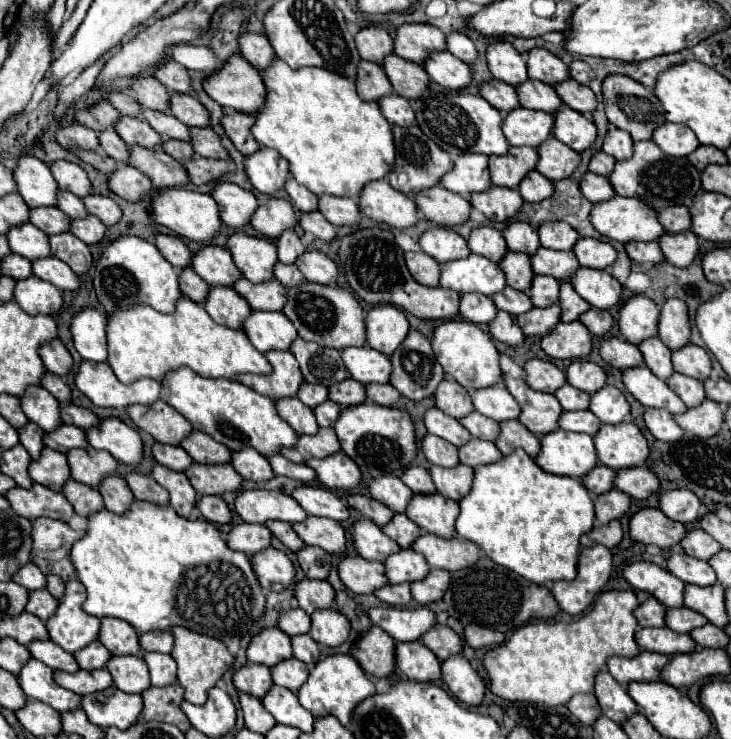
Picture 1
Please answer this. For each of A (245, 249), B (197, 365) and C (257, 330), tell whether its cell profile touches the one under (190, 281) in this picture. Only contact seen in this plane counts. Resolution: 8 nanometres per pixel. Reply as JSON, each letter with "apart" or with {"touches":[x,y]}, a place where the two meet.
{"A":"apart","B":{"touches":[192,300]},"C":"apart"}

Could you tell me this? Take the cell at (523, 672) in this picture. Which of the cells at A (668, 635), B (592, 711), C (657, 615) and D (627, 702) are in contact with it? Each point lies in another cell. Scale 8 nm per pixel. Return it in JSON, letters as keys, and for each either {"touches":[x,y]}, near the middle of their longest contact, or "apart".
{"A":{"touches":[635,639]},"B":{"touches":[577,693]},"C":{"touches":[635,616]},"D":{"touches":[594,678]}}

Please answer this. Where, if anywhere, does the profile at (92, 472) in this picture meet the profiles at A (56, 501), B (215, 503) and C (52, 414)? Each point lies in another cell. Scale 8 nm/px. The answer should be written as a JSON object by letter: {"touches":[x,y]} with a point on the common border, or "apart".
{"A":"apart","B":"apart","C":"apart"}

